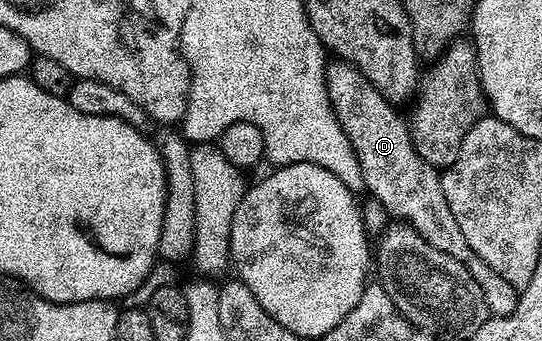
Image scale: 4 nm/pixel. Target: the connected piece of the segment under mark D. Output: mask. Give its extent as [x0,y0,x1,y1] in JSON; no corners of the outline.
[325,60,518,318]

